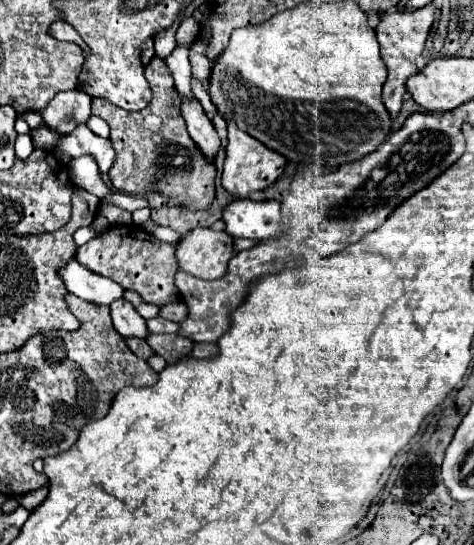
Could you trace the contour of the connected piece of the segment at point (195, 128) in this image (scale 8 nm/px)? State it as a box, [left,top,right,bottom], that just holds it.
[177,93,221,159]

